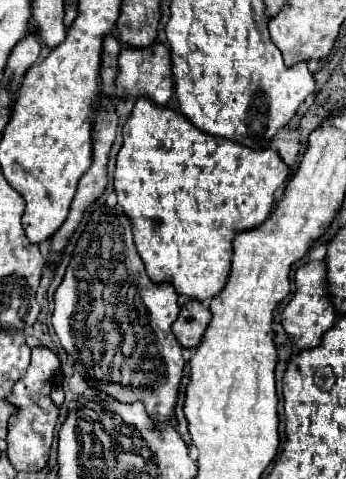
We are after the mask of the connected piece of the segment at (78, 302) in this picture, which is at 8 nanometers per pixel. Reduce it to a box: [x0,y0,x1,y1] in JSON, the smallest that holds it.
[52,214,182,428]

